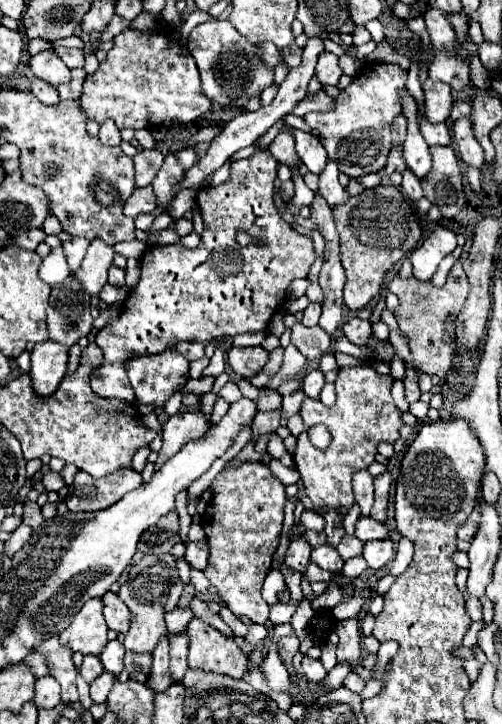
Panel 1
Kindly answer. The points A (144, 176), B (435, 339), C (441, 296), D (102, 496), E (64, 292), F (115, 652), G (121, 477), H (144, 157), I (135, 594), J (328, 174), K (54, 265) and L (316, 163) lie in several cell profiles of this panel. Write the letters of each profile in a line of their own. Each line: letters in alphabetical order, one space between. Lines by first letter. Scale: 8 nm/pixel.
A H
B C
D G
E
F
I
J
K
L

